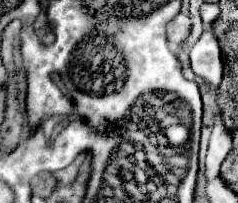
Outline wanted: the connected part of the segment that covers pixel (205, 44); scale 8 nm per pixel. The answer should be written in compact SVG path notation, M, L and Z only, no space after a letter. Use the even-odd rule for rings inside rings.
M206 29L190 51L190 65L196 75L206 79L210 85L218 85L222 79L222 55L216 35Z

